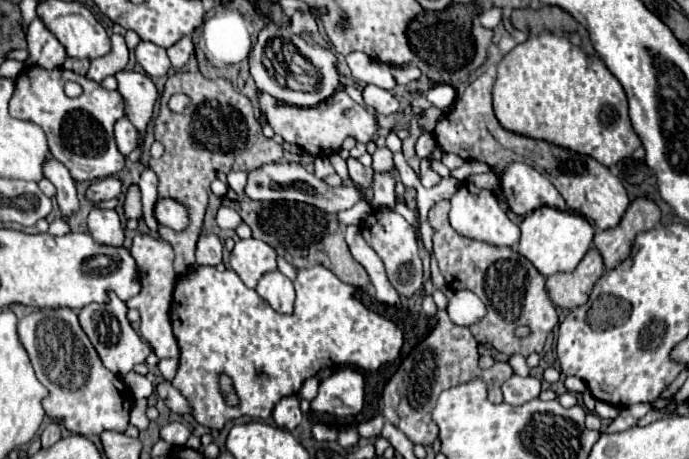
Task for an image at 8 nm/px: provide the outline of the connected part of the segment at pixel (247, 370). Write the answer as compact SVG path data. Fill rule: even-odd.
M323 265L297 269L295 291L297 291L295 311L291 315L283 315L273 311L271 305L257 295L257 291L245 287L239 275L235 275L235 271L231 269L219 273L215 267L195 267L187 275L177 279L173 305L171 305L171 321L173 321L175 339L181 349L181 357L173 385L193 405L193 417L201 425L219 431L225 427L227 421L239 417L269 419L279 399L287 395L297 395L305 379L317 375L319 371L323 371L323 367L327 369L327 367L355 365L365 371L377 371L383 363L395 361L399 357L403 345L401 329L389 319L365 307L361 299L357 299L359 289L339 281ZM221 371L233 377L233 387L241 399L239 407L227 407L223 397L219 395Z

